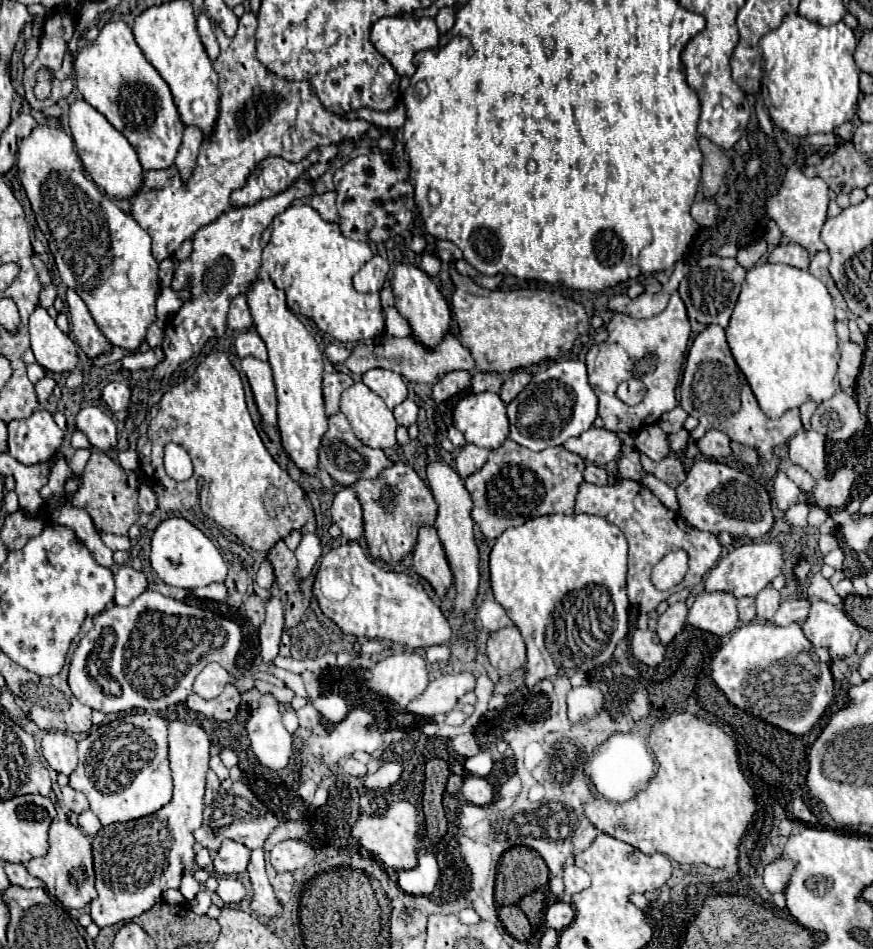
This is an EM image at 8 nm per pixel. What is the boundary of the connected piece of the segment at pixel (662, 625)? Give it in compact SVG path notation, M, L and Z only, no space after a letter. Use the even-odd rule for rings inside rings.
M675 603L657 619L657 633L663 645L667 645L685 625L687 621L687 605Z

